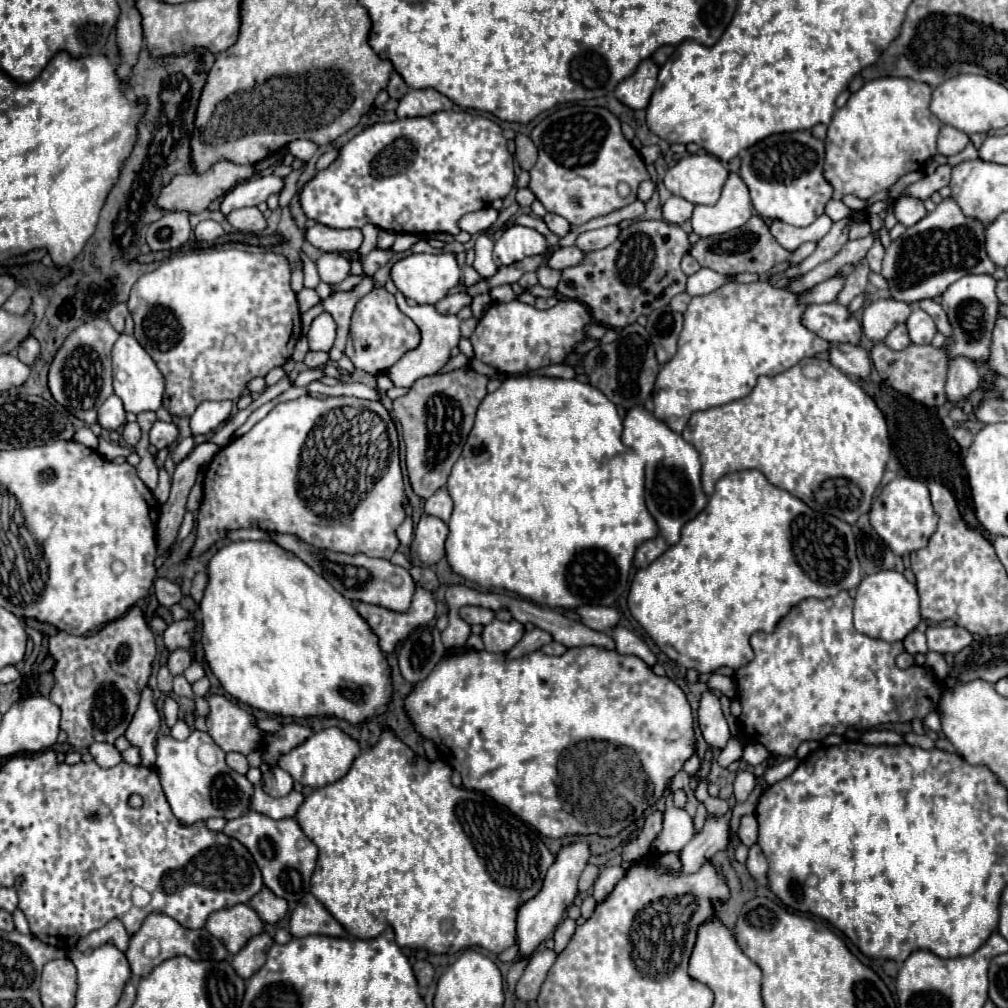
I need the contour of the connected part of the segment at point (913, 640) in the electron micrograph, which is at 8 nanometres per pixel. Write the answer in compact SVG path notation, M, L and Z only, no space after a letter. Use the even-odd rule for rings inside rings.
M913 631L913 633L909 633L907 635L907 639L903 641L903 645L905 645L905 651L907 653L927 653L929 649L927 649L927 643L925 643L925 633L921 633L921 631Z

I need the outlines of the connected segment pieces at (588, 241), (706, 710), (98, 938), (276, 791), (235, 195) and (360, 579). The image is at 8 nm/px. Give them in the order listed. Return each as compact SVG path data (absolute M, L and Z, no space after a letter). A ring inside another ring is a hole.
M607 225L601 229L593 229L593 231L585 231L577 237L577 247L585 253L589 251L597 251L597 249L605 249L607 245L611 245L617 237L619 237L621 229L619 225Z
M705 691L699 701L699 729L703 739L717 749L723 749L731 737L729 725L719 705L719 697L715 697L709 691Z
M113 919L107 925L103 925L101 929L91 931L89 935L85 935L81 939L79 947L83 949L83 945L85 945L85 947L95 949L95 947L101 947L105 943L113 943L117 949L127 951L127 947L129 947L129 935L127 935L127 931L125 931L125 927L123 927L123 923L119 919Z
M269 767L267 771L263 771L261 787L271 797L283 797L293 789L293 777L281 767Z
M277 175L249 179L245 183L239 183L235 189L231 189L225 195L225 199L221 203L221 211L225 215L229 215L233 209L241 209L247 205L259 205L259 203L267 201L267 197L271 197L271 195L281 195L283 187L285 187L285 179L277 177Z
M267 531L271 535L271 539L281 545L283 549L291 551L293 555L297 555L303 563L307 563L315 573L319 573L321 577L325 577L343 597L351 599L351 601L363 601L363 603L371 603L371 605L381 605L387 607L391 611L407 611L411 605L411 597L415 593L415 581L409 575L407 569L389 563L387 559L373 559L367 555L345 555L345 553L335 553L329 549L317 549L305 541L301 541L299 537L287 535L287 533L275 533L275 531ZM393 577L401 577L401 585L393 585Z

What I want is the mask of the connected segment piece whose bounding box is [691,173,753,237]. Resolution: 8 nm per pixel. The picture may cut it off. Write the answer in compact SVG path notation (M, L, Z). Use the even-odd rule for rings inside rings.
M729 173L721 199L715 205L695 205L691 225L699 237L711 237L739 229L753 215L749 189L739 173Z

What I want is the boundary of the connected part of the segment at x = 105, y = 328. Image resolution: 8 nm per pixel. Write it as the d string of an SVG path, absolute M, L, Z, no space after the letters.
M93 319L77 327L55 353L49 369L49 389L59 405L87 425L97 423L97 411L103 401L113 395L111 385L111 347L119 333L105 319Z

